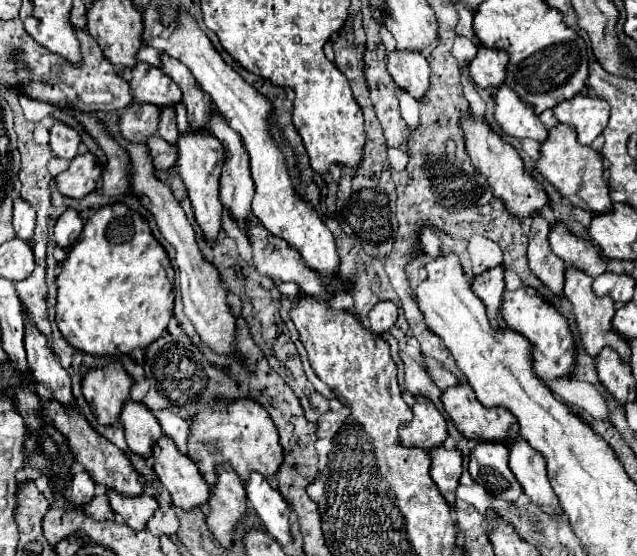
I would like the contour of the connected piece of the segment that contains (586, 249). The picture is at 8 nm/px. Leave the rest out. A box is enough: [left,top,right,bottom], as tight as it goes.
[549,223,607,279]

